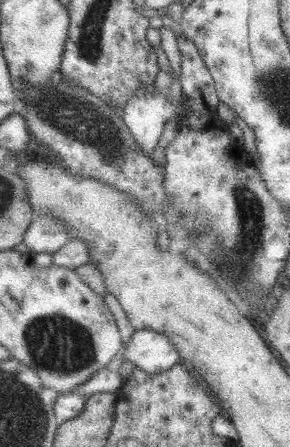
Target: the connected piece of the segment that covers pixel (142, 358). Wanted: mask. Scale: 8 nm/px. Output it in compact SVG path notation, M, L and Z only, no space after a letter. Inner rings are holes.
M153 329L136 330L127 342L123 359L134 363L137 368L141 368L147 373L163 373L175 364L183 363L181 351L177 350L173 339L167 338L163 333Z

